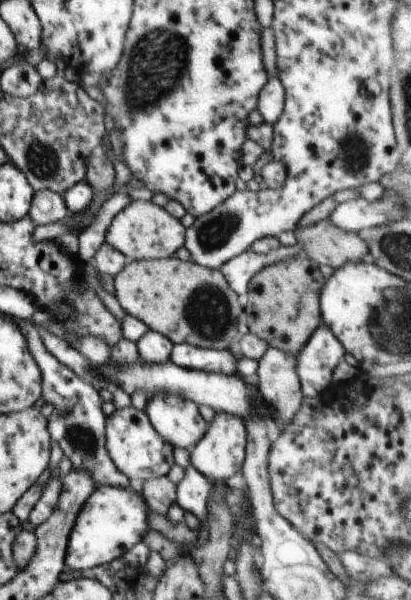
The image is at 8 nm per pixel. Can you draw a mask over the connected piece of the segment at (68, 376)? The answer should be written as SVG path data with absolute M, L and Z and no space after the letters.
M16 319L16 324L22 330L22 334L28 342L28 350L34 356L34 360L36 360L40 372L42 372L40 398L43 402L52 403L52 406L54 406L52 416L47 419L47 427L52 440L56 444L60 444L63 454L70 458L73 468L94 474L94 486L114 485L131 489L129 478L114 466L114 462L108 456L105 445L107 418L102 411L103 400L98 391L90 381L85 381L77 376L68 366L60 363L46 350L42 343L39 328L31 320Z

